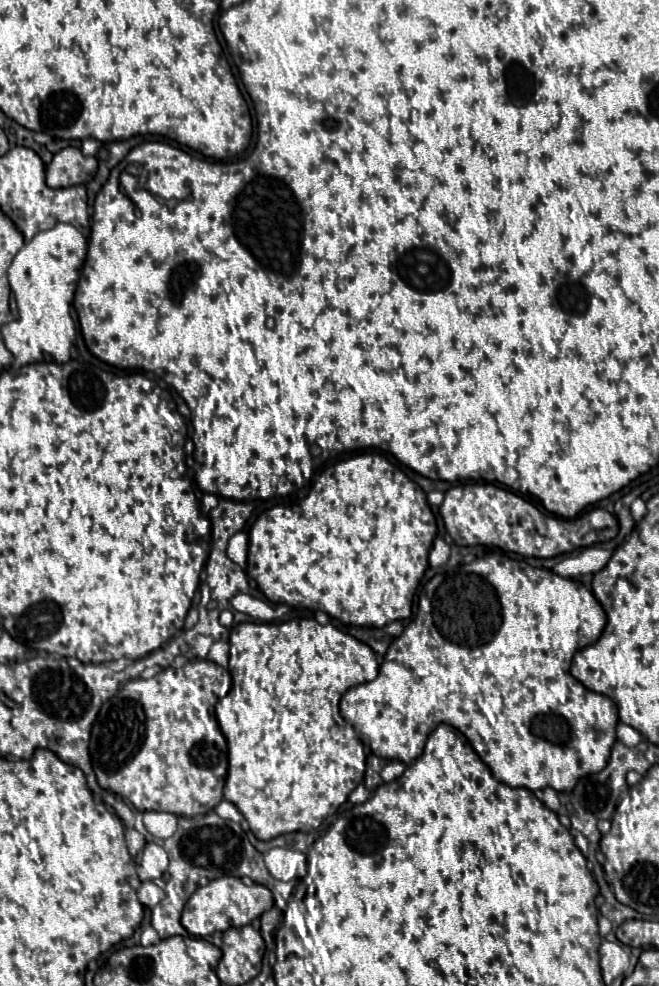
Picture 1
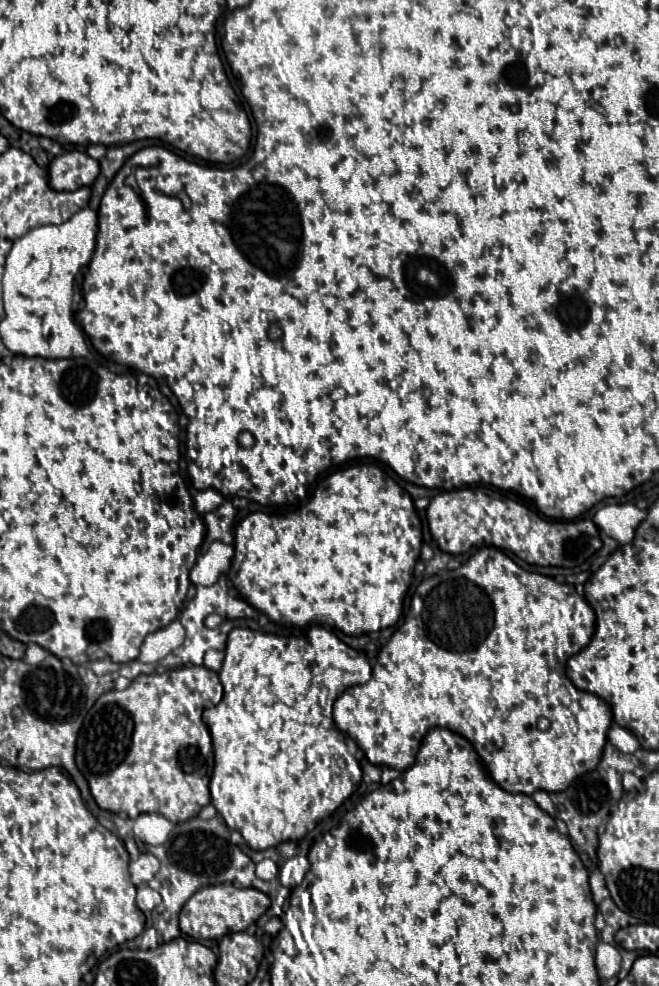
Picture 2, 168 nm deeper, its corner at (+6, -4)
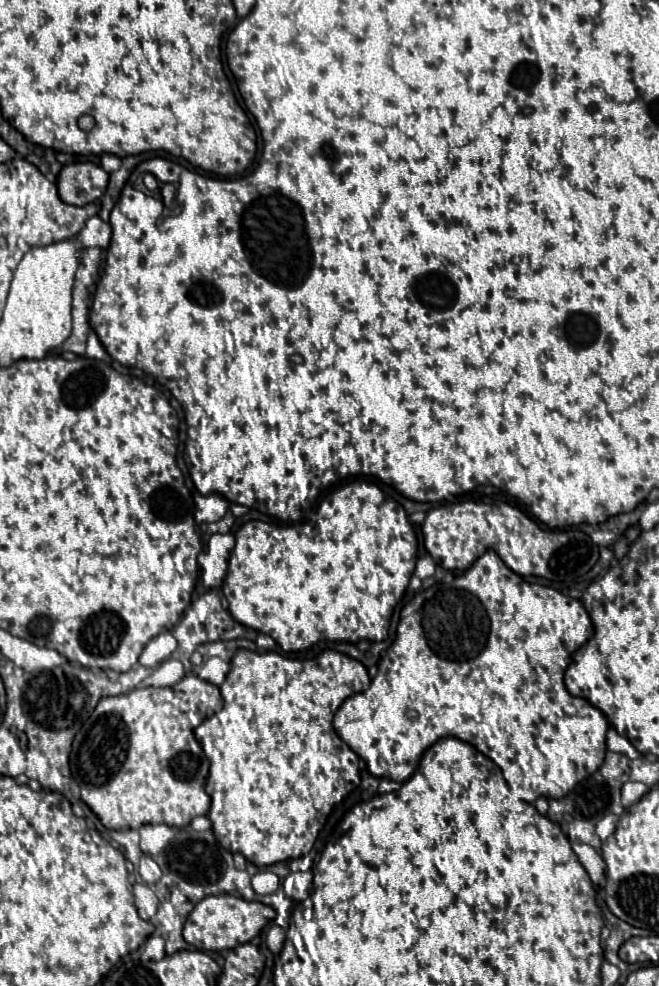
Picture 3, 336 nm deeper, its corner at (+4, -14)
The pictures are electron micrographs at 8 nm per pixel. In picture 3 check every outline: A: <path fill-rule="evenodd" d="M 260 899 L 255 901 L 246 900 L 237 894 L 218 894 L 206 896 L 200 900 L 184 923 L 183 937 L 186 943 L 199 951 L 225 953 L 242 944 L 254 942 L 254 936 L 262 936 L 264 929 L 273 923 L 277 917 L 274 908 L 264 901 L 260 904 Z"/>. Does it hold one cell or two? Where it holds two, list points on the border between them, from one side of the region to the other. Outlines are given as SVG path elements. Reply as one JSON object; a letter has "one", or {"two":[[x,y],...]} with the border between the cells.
{"A":"one"}

